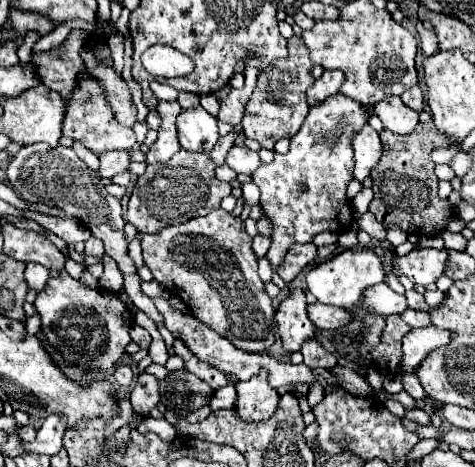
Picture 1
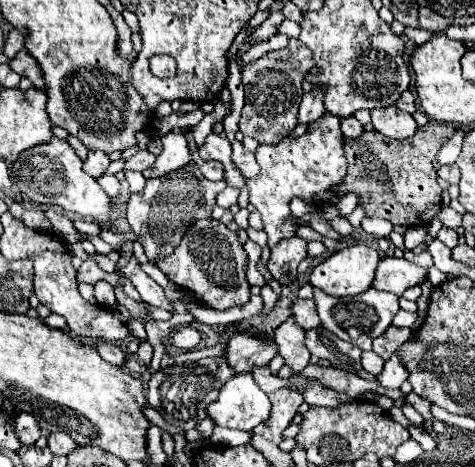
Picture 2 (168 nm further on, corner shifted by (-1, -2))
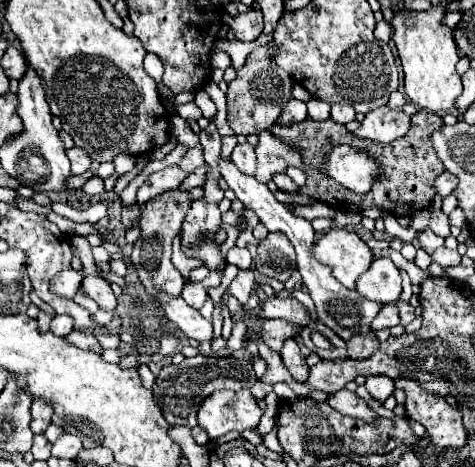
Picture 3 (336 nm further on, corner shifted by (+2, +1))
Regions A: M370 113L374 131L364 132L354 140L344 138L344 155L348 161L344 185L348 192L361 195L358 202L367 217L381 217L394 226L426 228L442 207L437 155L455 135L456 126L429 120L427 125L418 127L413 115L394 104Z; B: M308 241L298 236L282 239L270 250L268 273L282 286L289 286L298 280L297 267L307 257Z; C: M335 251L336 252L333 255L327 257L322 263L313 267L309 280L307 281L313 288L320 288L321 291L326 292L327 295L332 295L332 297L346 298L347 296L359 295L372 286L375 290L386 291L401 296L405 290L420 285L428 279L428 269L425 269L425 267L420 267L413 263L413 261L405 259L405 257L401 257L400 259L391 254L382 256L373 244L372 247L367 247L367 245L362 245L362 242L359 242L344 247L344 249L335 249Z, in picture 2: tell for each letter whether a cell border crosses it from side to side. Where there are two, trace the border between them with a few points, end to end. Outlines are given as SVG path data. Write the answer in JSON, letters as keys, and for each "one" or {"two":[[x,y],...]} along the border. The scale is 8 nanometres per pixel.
{"A":{"two":[[418,127],[407,138],[398,139],[390,138],[377,130],[374,131]]},"B":"one","C":{"two":[[381,255],[374,273],[372,285]]}}

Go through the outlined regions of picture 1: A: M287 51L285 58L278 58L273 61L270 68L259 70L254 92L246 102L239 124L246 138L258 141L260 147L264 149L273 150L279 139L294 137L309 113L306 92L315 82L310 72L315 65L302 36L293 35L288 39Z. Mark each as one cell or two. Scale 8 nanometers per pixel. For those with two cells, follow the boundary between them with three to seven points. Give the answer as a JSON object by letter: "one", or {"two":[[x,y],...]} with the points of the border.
{"A":"one"}

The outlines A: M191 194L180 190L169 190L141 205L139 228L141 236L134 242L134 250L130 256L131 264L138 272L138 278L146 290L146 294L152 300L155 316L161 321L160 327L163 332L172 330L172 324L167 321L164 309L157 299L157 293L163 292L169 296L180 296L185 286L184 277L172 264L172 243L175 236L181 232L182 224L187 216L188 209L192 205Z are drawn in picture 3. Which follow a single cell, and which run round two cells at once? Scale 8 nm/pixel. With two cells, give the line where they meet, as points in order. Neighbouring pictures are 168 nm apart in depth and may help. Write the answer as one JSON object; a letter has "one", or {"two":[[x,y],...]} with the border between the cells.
{"A":"one"}

